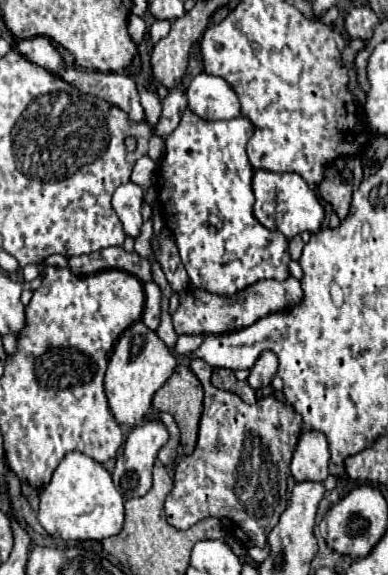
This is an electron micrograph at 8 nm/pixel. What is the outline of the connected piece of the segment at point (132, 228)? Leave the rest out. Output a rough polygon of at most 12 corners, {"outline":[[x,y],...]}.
{"outline":[[130,181],[120,185],[112,207],[124,233],[136,237],[144,189]]}

